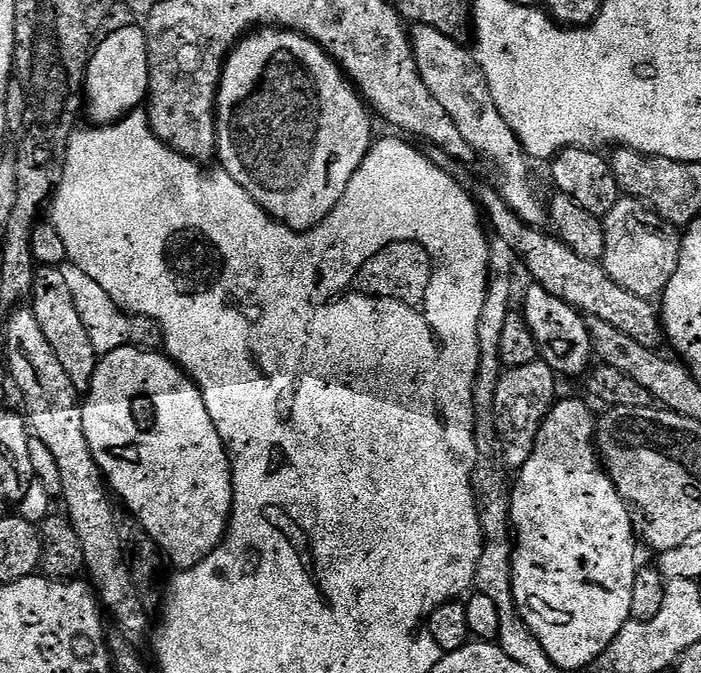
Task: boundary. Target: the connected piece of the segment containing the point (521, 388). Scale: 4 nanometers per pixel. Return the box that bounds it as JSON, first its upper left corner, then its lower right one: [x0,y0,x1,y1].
[494,358,558,469]

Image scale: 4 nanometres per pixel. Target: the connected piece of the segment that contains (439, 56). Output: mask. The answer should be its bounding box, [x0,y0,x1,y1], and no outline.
[410,25,546,209]

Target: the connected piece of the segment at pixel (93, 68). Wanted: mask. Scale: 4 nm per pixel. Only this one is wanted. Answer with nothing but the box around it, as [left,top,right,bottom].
[84,27,148,126]

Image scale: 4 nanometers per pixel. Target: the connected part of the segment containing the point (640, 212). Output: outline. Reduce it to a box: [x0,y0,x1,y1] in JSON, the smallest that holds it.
[602,198,682,300]

